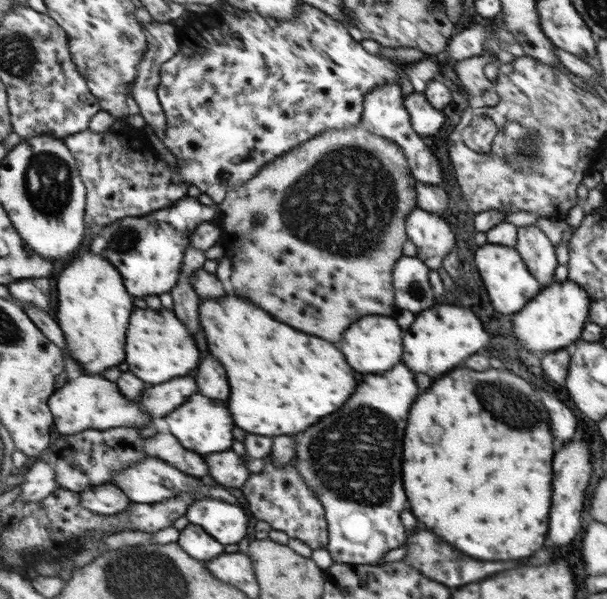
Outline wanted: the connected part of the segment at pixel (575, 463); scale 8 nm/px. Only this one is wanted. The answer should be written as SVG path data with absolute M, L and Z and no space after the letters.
M568 440L565 448L559 448L553 456L553 494L551 494L551 508L549 508L549 530L547 538L553 544L567 544L579 530L579 514L583 510L585 502L585 490L589 486L589 476L591 476L591 466L589 466L589 446L583 440Z

